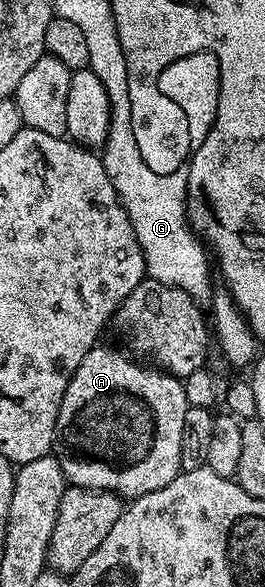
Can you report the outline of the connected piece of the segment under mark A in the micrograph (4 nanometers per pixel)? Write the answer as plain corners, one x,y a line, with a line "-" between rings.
96,345
86,354
72,381
68,381
54,430
52,454
58,460
69,486
111,491
113,495
121,495
123,500
133,501
144,493
164,489
164,485
168,485
168,481
175,479
182,470
180,433
184,433
187,409
184,385
176,375
167,375
153,366
141,367
133,363
138,361
125,350
113,351
102,346

